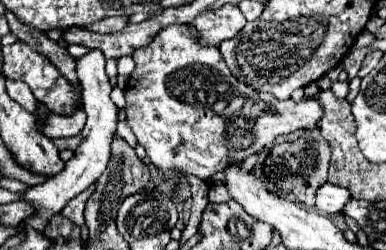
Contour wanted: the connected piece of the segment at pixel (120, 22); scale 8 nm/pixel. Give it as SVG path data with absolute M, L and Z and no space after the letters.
M107 17L103 21L97 21L95 25L87 25L87 29L95 31L95 33L115 33L121 31L129 25L129 17Z

